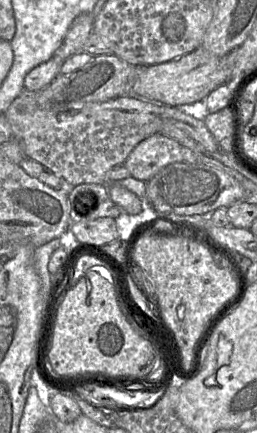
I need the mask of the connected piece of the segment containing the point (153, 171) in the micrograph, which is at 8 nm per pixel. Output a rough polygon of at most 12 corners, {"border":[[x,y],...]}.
{"border":[[156,133],[124,162],[131,177],[147,182],[182,162],[181,144]]}

